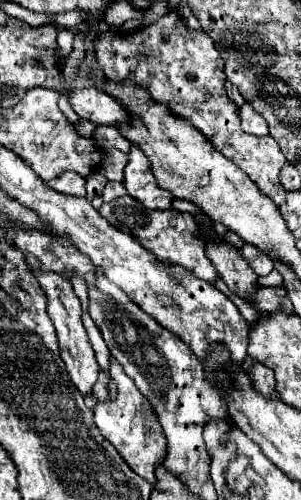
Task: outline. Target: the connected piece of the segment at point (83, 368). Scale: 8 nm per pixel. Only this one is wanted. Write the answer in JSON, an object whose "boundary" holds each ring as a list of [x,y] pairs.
{"boundary":[[[39,269],[35,271],[41,289],[45,291],[47,297],[47,313],[57,329],[57,337],[59,337],[59,349],[61,349],[61,357],[65,361],[65,367],[69,371],[71,381],[75,383],[75,387],[81,391],[81,395],[89,395],[97,375],[99,375],[99,363],[95,359],[95,351],[87,339],[87,331],[81,323],[81,303],[77,299],[77,295],[73,293],[71,281],[59,273],[39,273]]]}

